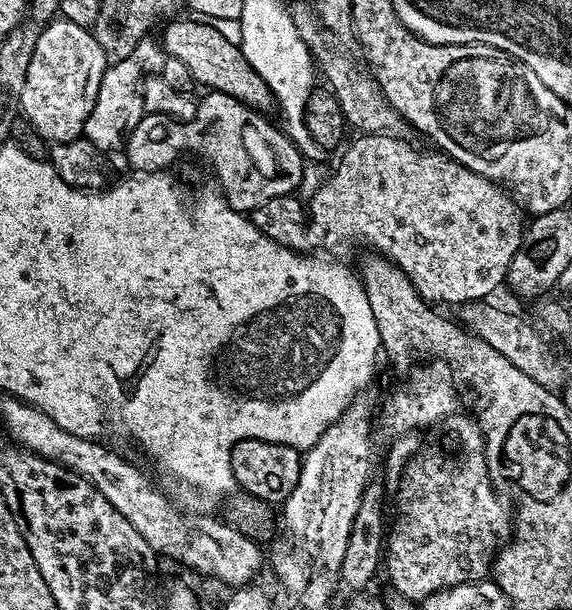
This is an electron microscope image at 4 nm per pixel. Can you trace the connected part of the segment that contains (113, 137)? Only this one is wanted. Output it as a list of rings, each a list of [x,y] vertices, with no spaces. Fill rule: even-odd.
[[[152,36],[141,39],[123,61],[110,64],[101,79],[96,103],[85,120],[83,137],[102,152],[113,154],[125,147],[131,127],[139,124],[146,111],[143,106],[143,82],[147,75],[161,75],[167,55],[161,43]]]

